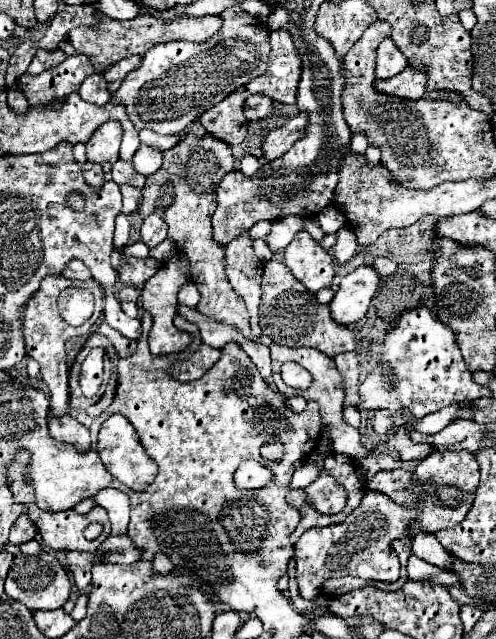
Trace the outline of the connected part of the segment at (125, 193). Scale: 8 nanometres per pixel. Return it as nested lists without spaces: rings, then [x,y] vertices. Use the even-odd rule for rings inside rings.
[[[130,184],[120,186],[120,190],[122,190],[122,200],[124,200],[122,212],[124,212],[124,214],[132,214],[132,212],[138,208],[138,202],[140,202],[142,192],[140,192],[140,188],[134,188],[134,186],[130,186]]]

